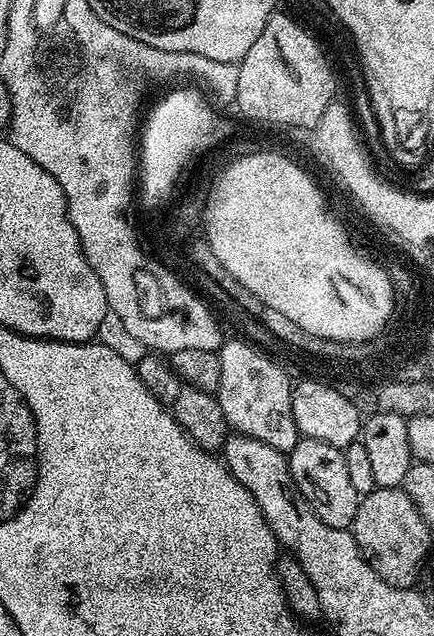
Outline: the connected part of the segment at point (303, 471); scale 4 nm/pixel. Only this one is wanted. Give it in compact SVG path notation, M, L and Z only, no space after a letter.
M298 437L295 448L287 455L291 476L297 485L297 491L307 500L307 504L331 528L349 530L355 520L359 495L351 485L347 473L347 460L344 450L331 444L323 444L323 440L311 440Z

